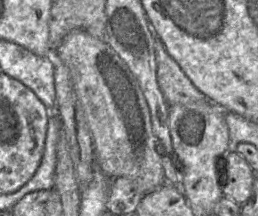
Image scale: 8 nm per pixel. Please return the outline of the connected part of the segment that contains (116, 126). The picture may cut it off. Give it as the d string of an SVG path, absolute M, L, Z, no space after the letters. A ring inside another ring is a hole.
M84 29L71 31L55 51L57 58L69 69L75 91L94 142L98 168L109 178L127 177L137 182L147 194L165 183L161 158L157 152L158 140L153 133L149 106L140 85L126 62L105 41L99 40Z

